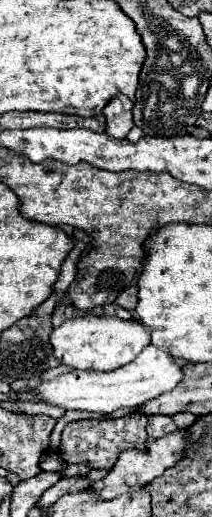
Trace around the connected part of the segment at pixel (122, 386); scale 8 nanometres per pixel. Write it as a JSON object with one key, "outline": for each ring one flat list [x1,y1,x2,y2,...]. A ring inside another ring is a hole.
{"outline":[[148,345,132,363,120,369,108,373,70,371,50,381,40,381,38,385,32,387,32,393,38,401,62,407,64,411,80,409,92,413,112,413,122,407,140,407,150,399,156,399,158,395,172,391,182,379,184,379,184,371,176,363,176,359,168,351,156,345]]}

